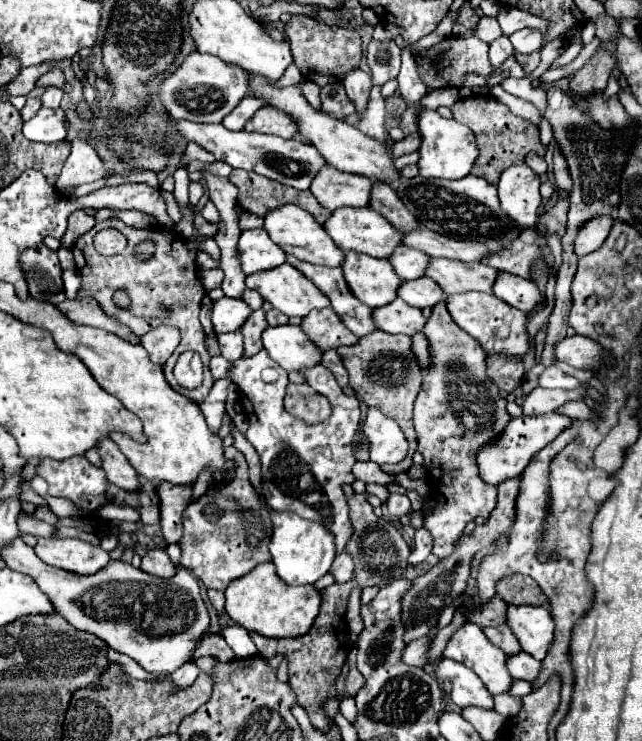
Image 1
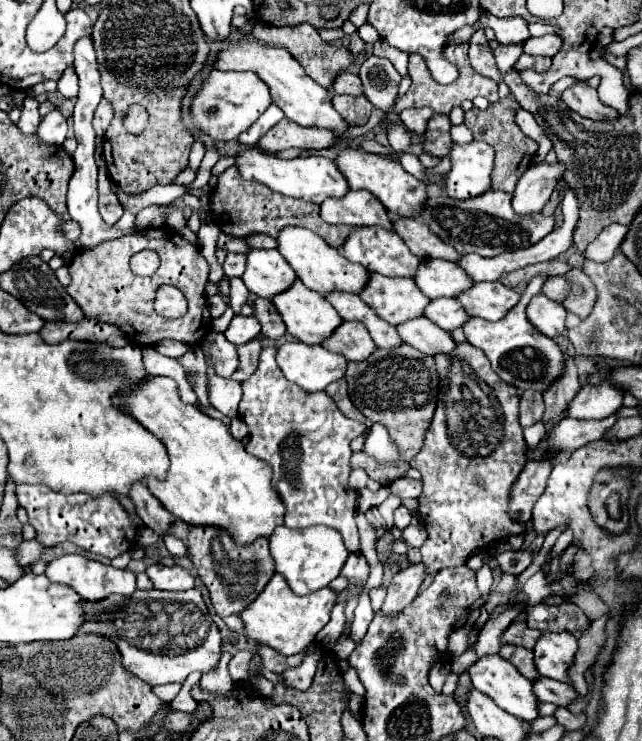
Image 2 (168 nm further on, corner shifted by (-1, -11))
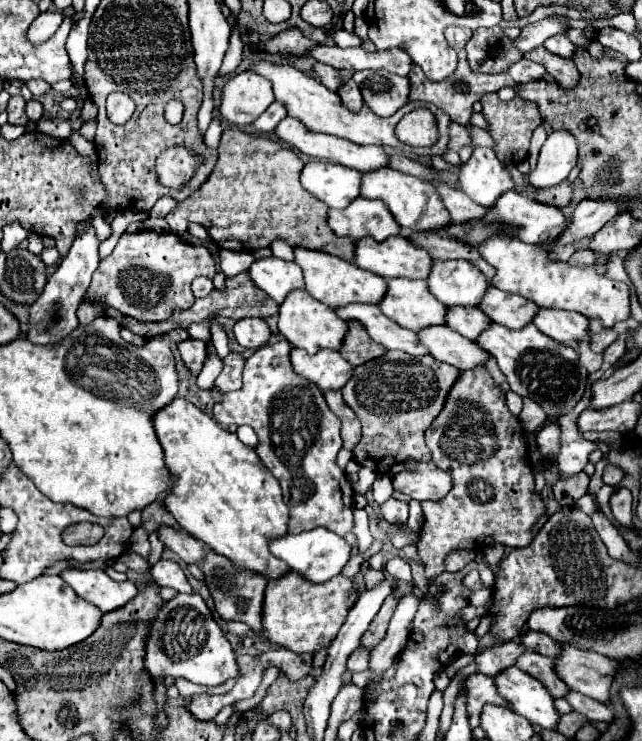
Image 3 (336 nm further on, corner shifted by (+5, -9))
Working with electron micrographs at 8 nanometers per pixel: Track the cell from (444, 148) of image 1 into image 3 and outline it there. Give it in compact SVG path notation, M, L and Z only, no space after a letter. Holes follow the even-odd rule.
M476 146L472 158L460 166L458 188L480 206L490 208L504 192L516 190L516 184L494 150Z

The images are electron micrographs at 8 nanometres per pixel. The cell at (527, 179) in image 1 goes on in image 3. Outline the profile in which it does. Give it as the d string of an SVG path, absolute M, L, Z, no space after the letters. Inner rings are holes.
M552 130L548 134L546 144L540 150L538 166L530 172L530 184L534 188L550 188L562 182L578 160L578 142L576 138L564 130Z

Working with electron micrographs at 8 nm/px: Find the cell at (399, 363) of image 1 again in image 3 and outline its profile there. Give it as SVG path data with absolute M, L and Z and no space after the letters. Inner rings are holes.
M388 352L382 358L354 368L354 378L342 388L342 396L362 422L362 440L354 448L356 462L374 468L380 476L394 462L408 458L428 462L430 450L424 442L424 430L442 412L458 376L460 372L450 364L442 364L432 356L414 358L404 352Z

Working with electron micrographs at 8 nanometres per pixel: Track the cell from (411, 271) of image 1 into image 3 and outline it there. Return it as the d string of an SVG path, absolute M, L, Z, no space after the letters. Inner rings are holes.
M434 260L428 286L446 306L478 306L490 282L466 260Z

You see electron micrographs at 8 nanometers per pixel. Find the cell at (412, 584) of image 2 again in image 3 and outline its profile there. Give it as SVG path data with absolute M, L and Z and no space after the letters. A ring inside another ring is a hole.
M394 594L394 598L386 600L386 606L382 606L382 610L376 614L374 622L370 624L370 628L364 632L364 636L360 640L360 648L372 650L372 648L376 648L384 640L386 630L388 630L388 622L390 622L392 612L396 610L396 604L398 604L398 596L396 594Z

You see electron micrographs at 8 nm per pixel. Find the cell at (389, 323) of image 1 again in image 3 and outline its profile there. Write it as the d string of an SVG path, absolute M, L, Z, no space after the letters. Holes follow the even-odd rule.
M434 326L420 330L418 336L422 338L422 342L426 342L426 348L436 360L446 362L458 368L460 372L486 366L490 358L490 354L482 346L478 346L478 342L464 338L462 334L450 330L448 326Z

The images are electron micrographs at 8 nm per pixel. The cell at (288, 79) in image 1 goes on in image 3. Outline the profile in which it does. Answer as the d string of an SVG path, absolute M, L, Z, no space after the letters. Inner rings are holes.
M240 72L222 90L220 116L234 126L252 124L274 102L272 82L256 72Z

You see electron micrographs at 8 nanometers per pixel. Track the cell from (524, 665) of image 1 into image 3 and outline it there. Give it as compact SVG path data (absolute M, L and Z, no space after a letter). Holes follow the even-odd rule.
M572 690L566 694L566 700L574 706L576 712L584 714L590 720L600 720L600 722L606 722L606 724L614 722L612 710L606 704L602 704L602 702L596 702L592 698L588 698L584 694L578 694L578 692L572 692Z

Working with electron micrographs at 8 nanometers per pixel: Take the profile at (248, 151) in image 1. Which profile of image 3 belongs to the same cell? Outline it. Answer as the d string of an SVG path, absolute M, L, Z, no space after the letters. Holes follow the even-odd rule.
M308 162L300 176L302 186L328 204L328 208L346 208L352 200L360 196L362 174L346 166L330 162Z

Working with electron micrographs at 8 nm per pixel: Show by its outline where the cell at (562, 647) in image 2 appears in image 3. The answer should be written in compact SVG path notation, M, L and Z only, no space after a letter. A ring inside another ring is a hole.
M570 644L560 646L562 656L556 658L558 676L568 684L570 690L576 690L584 696L608 704L612 680L622 668L620 662L592 650L578 650Z

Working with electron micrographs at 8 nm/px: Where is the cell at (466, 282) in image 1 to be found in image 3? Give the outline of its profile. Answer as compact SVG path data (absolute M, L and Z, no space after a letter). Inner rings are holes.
M490 288L480 304L480 308L490 314L490 318L496 324L508 326L512 330L520 330L526 324L530 324L540 310L538 304L534 304L528 298L522 298L518 294L508 294L498 288Z

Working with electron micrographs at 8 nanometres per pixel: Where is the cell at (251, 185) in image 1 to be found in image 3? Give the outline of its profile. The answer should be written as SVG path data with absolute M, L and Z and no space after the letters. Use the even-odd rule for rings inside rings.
M236 126L222 132L218 162L208 182L188 200L178 203L166 217L175 235L188 230L188 224L200 224L218 248L232 252L252 252L268 248L274 240L284 240L292 248L320 250L342 260L354 260L354 242L338 238L328 226L328 206L308 194L300 184L304 162L290 148L274 140L248 134Z

